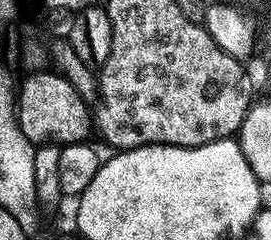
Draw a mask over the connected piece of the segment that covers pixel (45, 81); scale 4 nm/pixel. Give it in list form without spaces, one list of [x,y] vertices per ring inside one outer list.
[[[49,73],[30,74],[17,87],[16,113],[24,136],[35,144],[87,141],[92,134],[92,110],[87,99],[81,98],[61,74]]]

